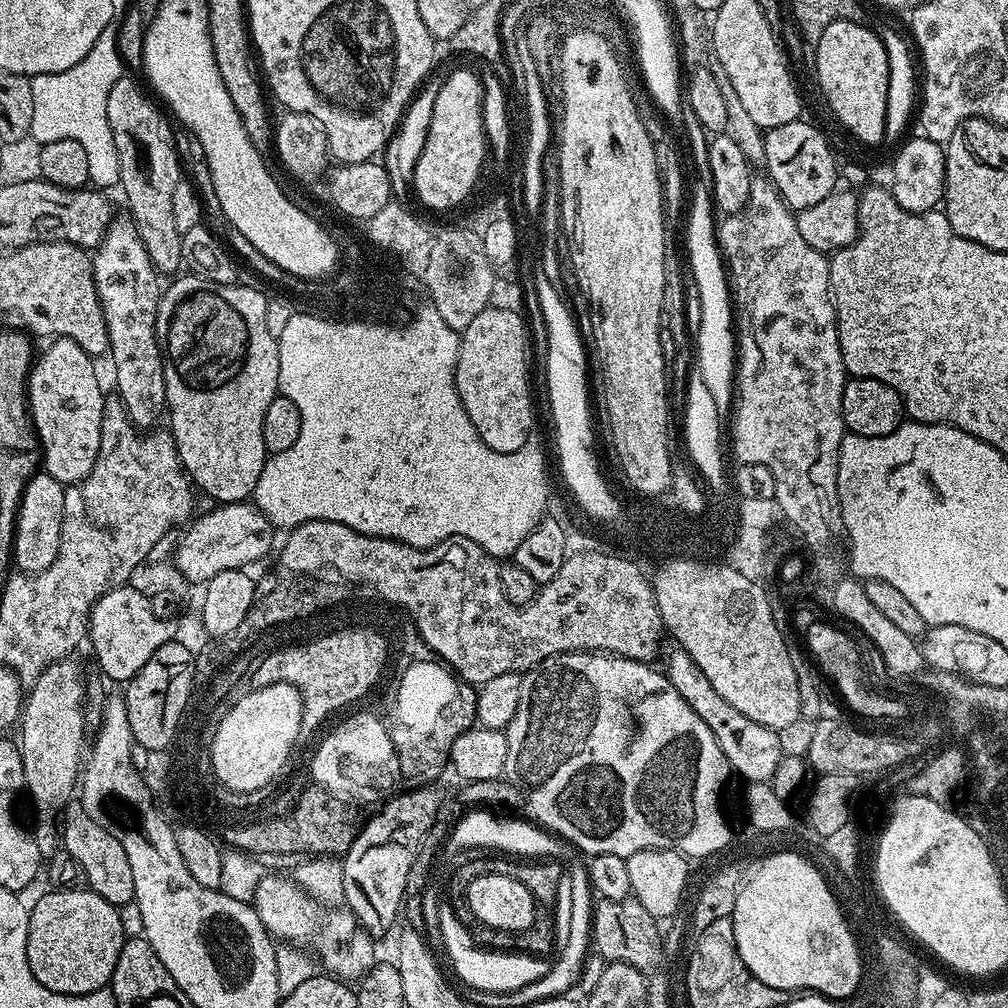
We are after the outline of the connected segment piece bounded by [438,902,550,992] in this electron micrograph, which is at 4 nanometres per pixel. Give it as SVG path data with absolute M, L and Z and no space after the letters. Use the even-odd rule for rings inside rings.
M448 902L441 903L438 910L438 919L442 922L442 938L444 939L444 950L446 960L452 963L456 976L462 983L468 984L469 989L477 988L487 992L509 992L518 990L522 986L530 986L542 974L546 974L549 965L537 964L537 960L526 960L521 953L515 950L509 952L487 952L484 948L476 945L474 937L468 933L468 928L456 917L454 909Z

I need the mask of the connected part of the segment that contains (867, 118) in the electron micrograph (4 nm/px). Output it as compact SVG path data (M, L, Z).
M839 20L822 30L822 38L815 41L814 48L816 80L841 126L864 144L884 144L888 66L881 37L864 22Z

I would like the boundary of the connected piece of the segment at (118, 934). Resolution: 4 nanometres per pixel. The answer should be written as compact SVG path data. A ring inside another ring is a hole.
M87 887L48 890L28 914L26 958L46 990L77 996L109 987L125 939L117 905Z

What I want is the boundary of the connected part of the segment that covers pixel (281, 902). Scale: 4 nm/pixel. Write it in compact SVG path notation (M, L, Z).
M265 876L258 882L258 890L254 907L258 918L264 924L264 929L273 937L281 936L284 942L296 942L299 936L305 936L312 943L314 951L320 955L319 963L325 964L327 971L331 975L345 981L356 982L372 969L377 963L376 948L373 937L369 936L360 927L357 918L346 906L339 906L333 912L328 912L325 916L320 916L312 925L307 928L304 925L304 908L296 904L296 900L305 899L305 892L296 883L295 879L284 876Z

